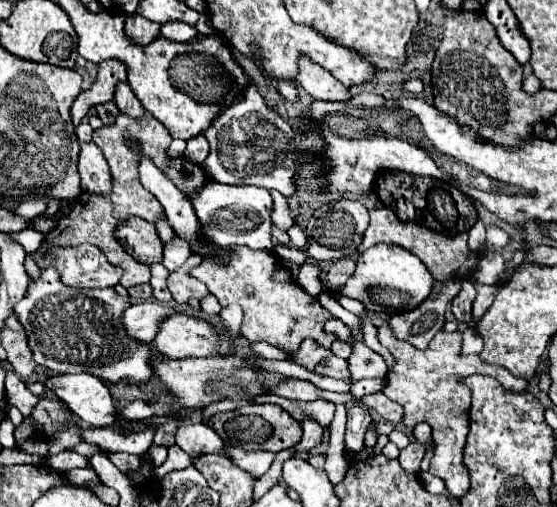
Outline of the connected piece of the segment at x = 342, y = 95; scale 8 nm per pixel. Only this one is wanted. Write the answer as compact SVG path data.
M300 55L300 59L298 59L298 81L300 81L302 89L308 91L314 99L346 101L352 97L340 81L332 79L332 75L324 67L314 63L306 55Z

